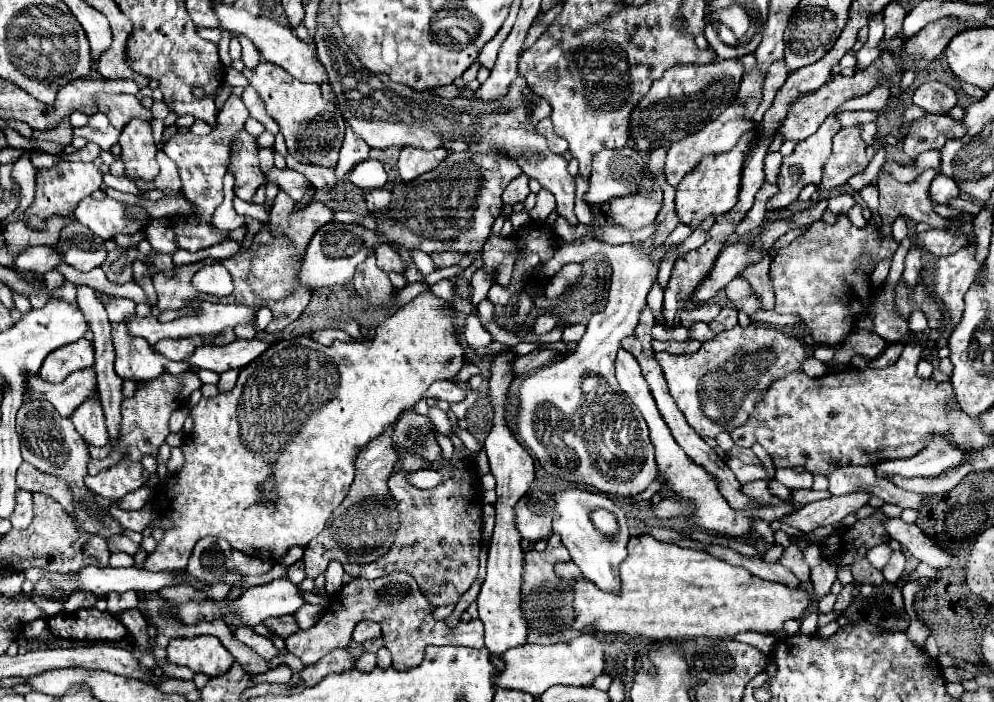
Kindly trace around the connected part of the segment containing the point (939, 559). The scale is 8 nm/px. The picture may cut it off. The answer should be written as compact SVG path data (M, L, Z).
M890 518L884 522L888 536L892 540L898 540L904 550L918 558L920 562L926 562L932 568L948 568L952 564L952 554L938 546L932 538L928 538L916 524L906 524L900 518Z

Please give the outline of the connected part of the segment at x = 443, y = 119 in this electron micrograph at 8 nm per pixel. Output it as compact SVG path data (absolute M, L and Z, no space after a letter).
M336 6L318 14L318 30L316 30L316 46L318 58L324 64L330 86L338 96L338 108L350 128L372 148L390 148L390 146L416 146L424 150L446 148L450 152L486 152L486 150L502 150L508 152L522 172L528 178L534 178L542 184L542 188L550 190L556 196L556 212L570 226L578 226L578 218L574 216L574 176L568 174L568 162L552 154L544 138L528 124L530 114L526 110L526 100L522 90L526 88L526 80L522 76L510 86L510 92L496 102L480 102L454 98L446 100L430 92L416 92L408 86L396 84L388 80L388 76L380 76L370 72L356 60L356 54L344 44L344 36L336 22L332 20L332 12Z

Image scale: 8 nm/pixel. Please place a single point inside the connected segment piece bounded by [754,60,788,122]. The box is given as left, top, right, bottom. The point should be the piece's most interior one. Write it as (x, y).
(778, 72)

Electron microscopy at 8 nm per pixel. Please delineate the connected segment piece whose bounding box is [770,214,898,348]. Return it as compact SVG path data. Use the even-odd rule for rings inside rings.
M840 214L834 226L822 220L814 222L802 236L772 258L770 276L776 290L774 310L778 314L800 314L816 346L836 348L844 344L858 318L872 310L876 288L870 280L870 272L880 260L890 260L896 248L898 242L892 236L882 236L878 226L866 224L864 228L856 228L846 214ZM860 256L868 256L870 264L860 266Z

